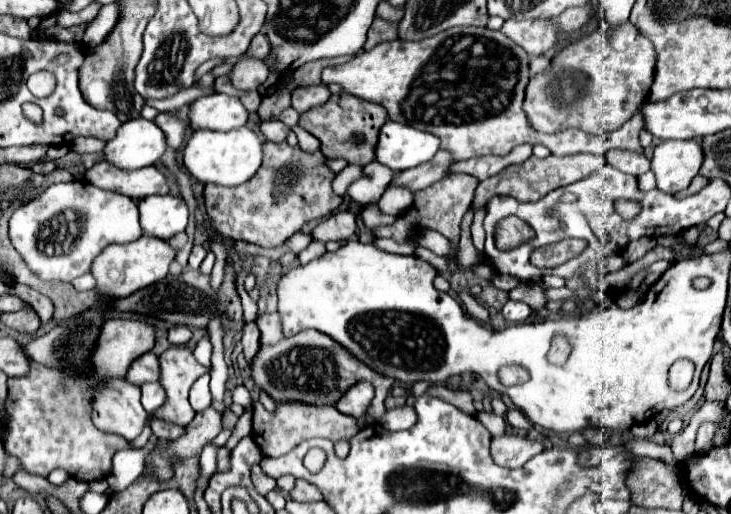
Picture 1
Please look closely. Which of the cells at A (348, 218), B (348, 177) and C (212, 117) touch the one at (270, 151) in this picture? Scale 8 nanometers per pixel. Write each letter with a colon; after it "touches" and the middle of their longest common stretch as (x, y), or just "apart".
A: touches (328, 215)
B: touches (334, 189)
C: apart

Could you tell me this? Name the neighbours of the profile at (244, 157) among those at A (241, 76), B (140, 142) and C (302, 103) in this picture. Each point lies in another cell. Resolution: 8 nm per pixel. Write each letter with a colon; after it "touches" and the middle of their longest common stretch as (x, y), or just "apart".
A: apart
B: apart
C: apart

